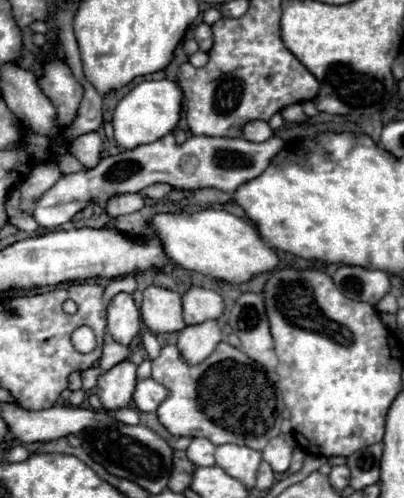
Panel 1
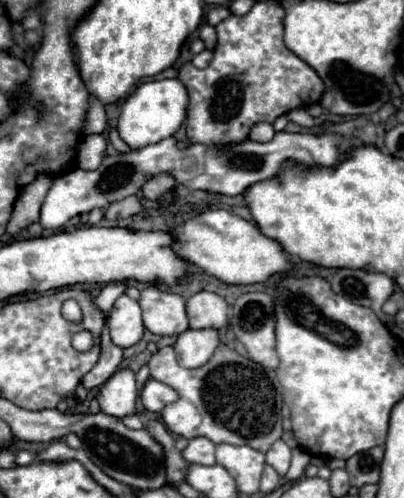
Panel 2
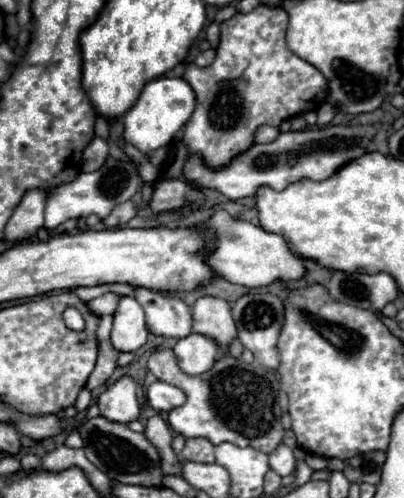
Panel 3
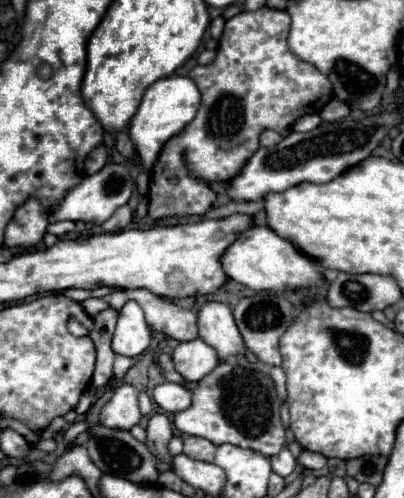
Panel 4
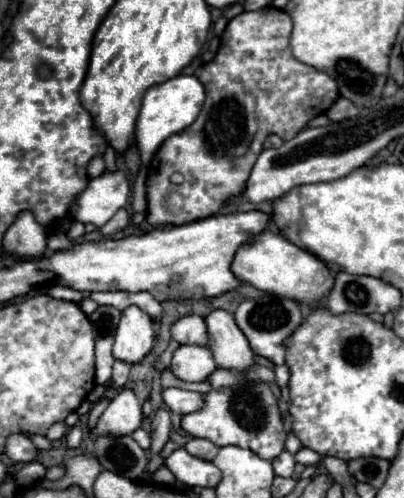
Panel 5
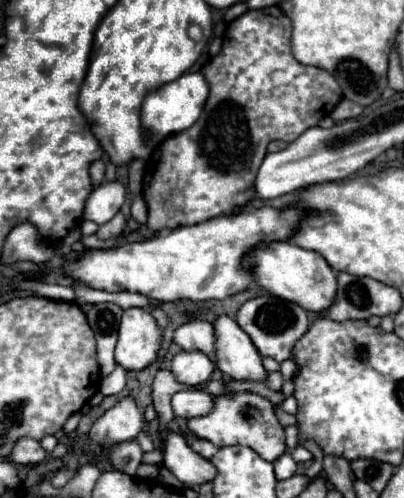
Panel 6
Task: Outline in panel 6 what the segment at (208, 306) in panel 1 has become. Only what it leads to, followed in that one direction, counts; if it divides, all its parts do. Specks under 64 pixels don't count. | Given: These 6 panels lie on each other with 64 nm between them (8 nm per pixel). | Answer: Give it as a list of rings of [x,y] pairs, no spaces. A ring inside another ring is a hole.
[[[220,316],[214,322],[216,328],[216,366],[224,376],[232,380],[266,382],[266,368],[262,354],[252,344],[250,336],[228,316]]]

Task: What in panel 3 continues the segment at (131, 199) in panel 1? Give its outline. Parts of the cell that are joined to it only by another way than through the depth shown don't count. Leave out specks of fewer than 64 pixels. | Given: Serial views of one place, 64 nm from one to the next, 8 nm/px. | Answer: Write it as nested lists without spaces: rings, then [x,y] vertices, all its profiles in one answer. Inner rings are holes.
[[[128,200],[128,202],[124,202],[124,204],[118,204],[118,206],[110,212],[110,216],[104,220],[104,226],[106,226],[106,228],[122,228],[122,226],[126,226],[126,222],[128,222],[130,218],[136,216],[136,212],[138,212],[138,208],[132,204],[132,200]]]

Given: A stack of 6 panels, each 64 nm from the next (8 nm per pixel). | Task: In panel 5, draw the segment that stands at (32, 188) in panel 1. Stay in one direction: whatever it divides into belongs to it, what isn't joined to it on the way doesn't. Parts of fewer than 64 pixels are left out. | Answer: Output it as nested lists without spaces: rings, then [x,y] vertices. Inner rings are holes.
[[[22,212],[4,234],[4,252],[20,258],[38,260],[46,252],[46,230],[40,226],[32,212]],[[44,236],[44,240],[42,240]]]

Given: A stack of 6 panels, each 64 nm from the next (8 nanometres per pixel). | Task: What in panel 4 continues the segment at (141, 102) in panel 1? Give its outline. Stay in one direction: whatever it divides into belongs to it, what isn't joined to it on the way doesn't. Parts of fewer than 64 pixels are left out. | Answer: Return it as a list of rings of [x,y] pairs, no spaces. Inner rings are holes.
[[[170,76],[170,78],[164,78],[164,80],[158,80],[156,84],[152,84],[146,92],[144,92],[144,98],[142,98],[142,104],[138,108],[138,112],[134,114],[134,118],[130,120],[130,128],[128,128],[128,134],[140,154],[140,158],[144,160],[142,168],[148,170],[158,152],[162,150],[162,146],[166,144],[168,138],[172,138],[174,134],[178,134],[184,126],[188,126],[198,108],[200,108],[200,90],[196,86],[196,82],[188,76]]]

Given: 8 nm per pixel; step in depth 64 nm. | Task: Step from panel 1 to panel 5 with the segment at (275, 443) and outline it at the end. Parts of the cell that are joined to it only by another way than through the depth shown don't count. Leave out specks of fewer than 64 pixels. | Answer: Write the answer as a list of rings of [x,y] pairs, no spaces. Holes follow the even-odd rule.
[[[284,450],[276,460],[272,460],[272,466],[274,466],[274,474],[276,474],[276,476],[290,478],[292,472],[294,472],[296,462],[294,462],[294,456],[292,456],[288,450]]]

